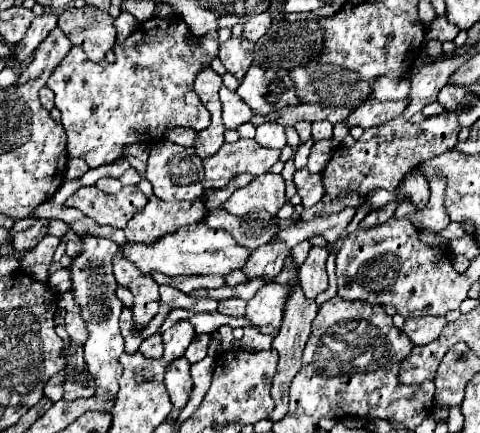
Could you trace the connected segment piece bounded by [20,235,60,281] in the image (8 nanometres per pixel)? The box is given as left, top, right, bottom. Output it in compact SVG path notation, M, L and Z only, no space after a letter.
M46 235L34 249L30 249L30 253L20 261L20 267L28 273L28 275L32 275L32 277L36 277L36 279L40 279L40 281L48 281L48 265L50 265L50 261L52 261L52 257L54 257L54 251L56 251L56 247L60 245L60 237L54 237L54 235Z

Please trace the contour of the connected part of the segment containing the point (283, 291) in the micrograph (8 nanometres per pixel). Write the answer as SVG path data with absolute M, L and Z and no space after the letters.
M266 283L254 299L246 305L246 317L256 327L280 327L284 317L284 305L292 291L292 285L278 285L278 283Z

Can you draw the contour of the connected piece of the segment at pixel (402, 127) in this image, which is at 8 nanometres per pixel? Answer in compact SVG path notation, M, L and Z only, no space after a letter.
M440 113L438 117L429 118L422 115L414 115L410 119L396 117L380 127L366 129L364 135L354 143L354 147L340 147L332 153L332 159L328 161L322 173L326 193L320 203L316 203L310 209L304 209L300 217L304 221L310 221L314 217L332 215L334 209L360 207L366 201L366 195L374 189L394 191L404 179L404 175L416 169L418 163L450 151L458 143L458 133L460 125L456 113Z

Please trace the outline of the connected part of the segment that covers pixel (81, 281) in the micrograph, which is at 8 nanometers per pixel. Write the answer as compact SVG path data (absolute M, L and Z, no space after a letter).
M92 235L82 237L82 245L84 245L82 255L72 261L70 273L72 273L72 295L76 297L76 301L84 311L84 321L88 323L90 331L90 337L84 345L84 357L88 363L88 371L96 381L96 397L108 395L108 391L116 395L118 379L122 375L118 357L124 353L124 339L118 327L122 301L114 293L116 281L112 279L112 255L118 251L118 245L110 239L92 237Z

